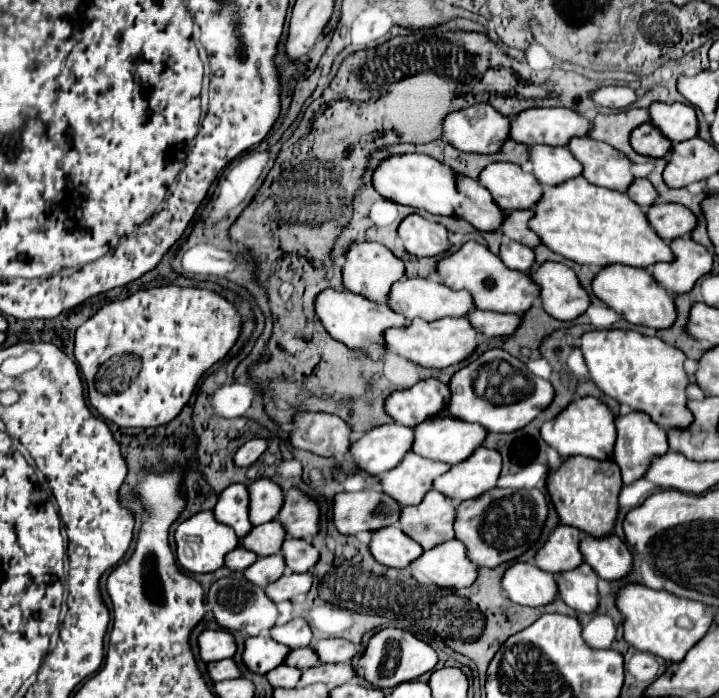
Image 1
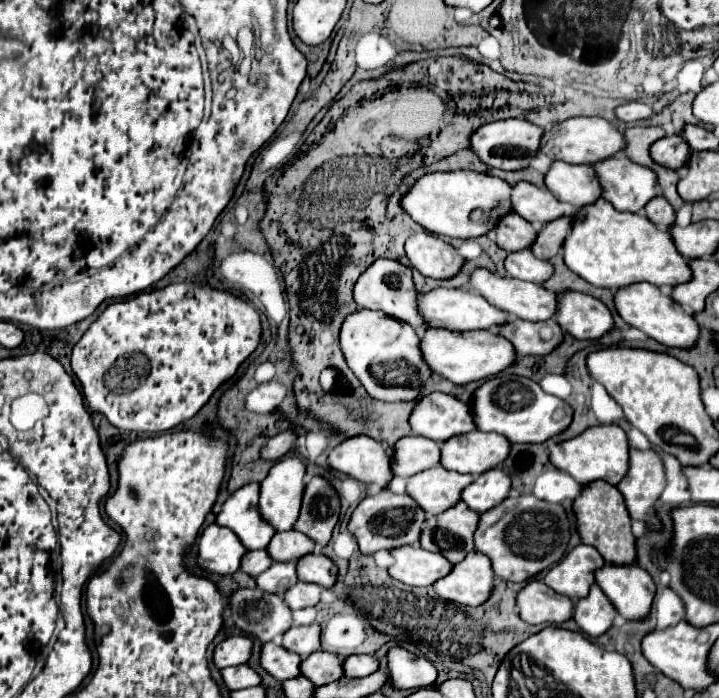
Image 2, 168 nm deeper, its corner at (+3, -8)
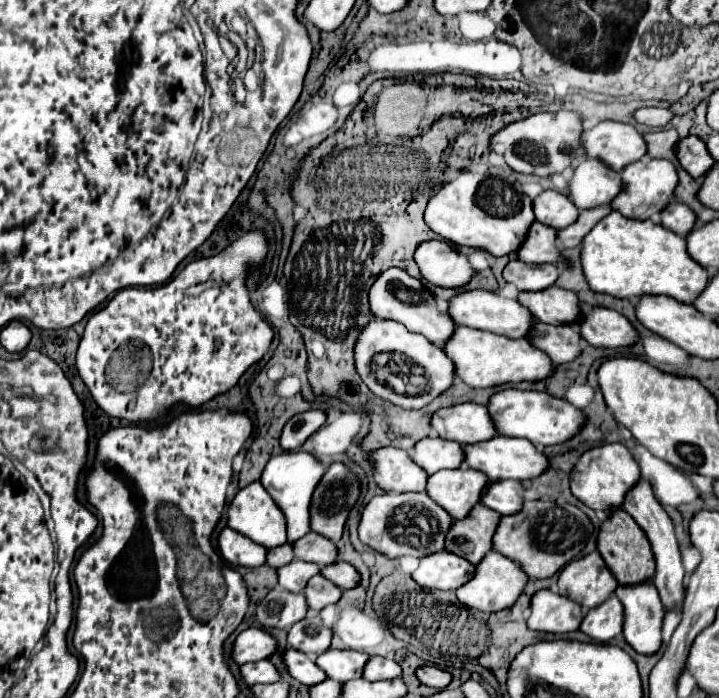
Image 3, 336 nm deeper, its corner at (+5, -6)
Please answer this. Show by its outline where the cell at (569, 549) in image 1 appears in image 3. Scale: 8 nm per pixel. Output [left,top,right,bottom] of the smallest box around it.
[559,552,617,612]

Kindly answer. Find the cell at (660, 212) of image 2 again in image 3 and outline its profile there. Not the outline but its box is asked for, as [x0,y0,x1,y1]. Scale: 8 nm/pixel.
[661,202,697,236]

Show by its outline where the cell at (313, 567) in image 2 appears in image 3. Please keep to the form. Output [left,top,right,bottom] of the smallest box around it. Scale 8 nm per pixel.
[321,562,361,590]

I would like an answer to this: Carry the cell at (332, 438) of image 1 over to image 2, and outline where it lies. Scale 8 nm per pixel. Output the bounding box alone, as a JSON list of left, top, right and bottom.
[327,434,391,488]

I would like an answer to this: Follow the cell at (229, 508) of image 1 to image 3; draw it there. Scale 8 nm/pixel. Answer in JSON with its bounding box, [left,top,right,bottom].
[229,482,287,548]

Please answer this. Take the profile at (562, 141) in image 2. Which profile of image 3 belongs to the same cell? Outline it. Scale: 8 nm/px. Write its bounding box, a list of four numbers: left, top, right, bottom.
[583,122,647,172]

